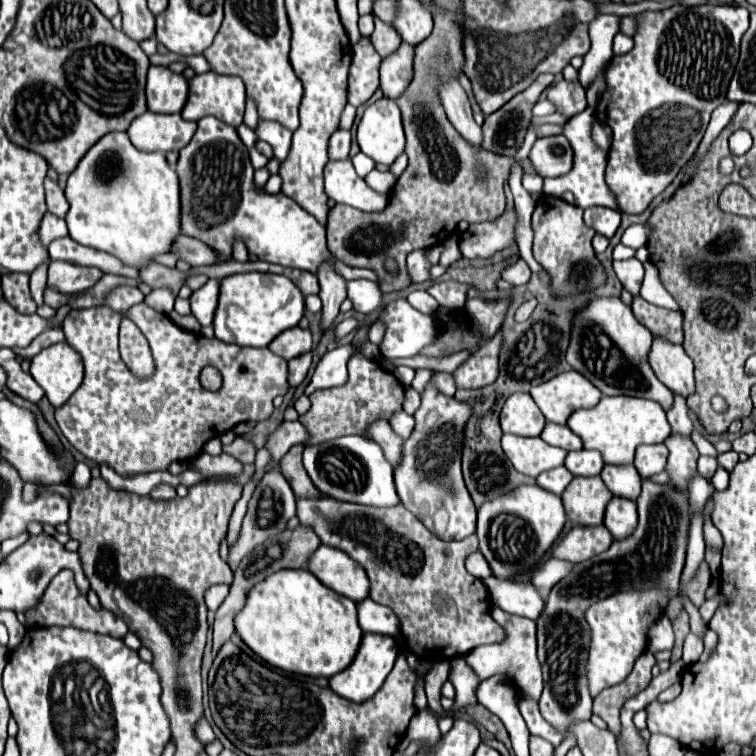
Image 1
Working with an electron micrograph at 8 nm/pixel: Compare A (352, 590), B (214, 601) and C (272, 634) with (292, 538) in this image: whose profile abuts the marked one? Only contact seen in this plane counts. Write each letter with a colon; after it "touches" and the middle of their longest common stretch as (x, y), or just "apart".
A: touches (311, 555)
B: touches (223, 600)
C: touches (258, 583)

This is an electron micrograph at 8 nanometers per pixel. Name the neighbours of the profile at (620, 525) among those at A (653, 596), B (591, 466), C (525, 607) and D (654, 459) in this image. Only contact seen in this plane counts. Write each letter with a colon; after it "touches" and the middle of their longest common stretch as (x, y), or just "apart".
A: apart
B: apart
C: apart
D: apart

